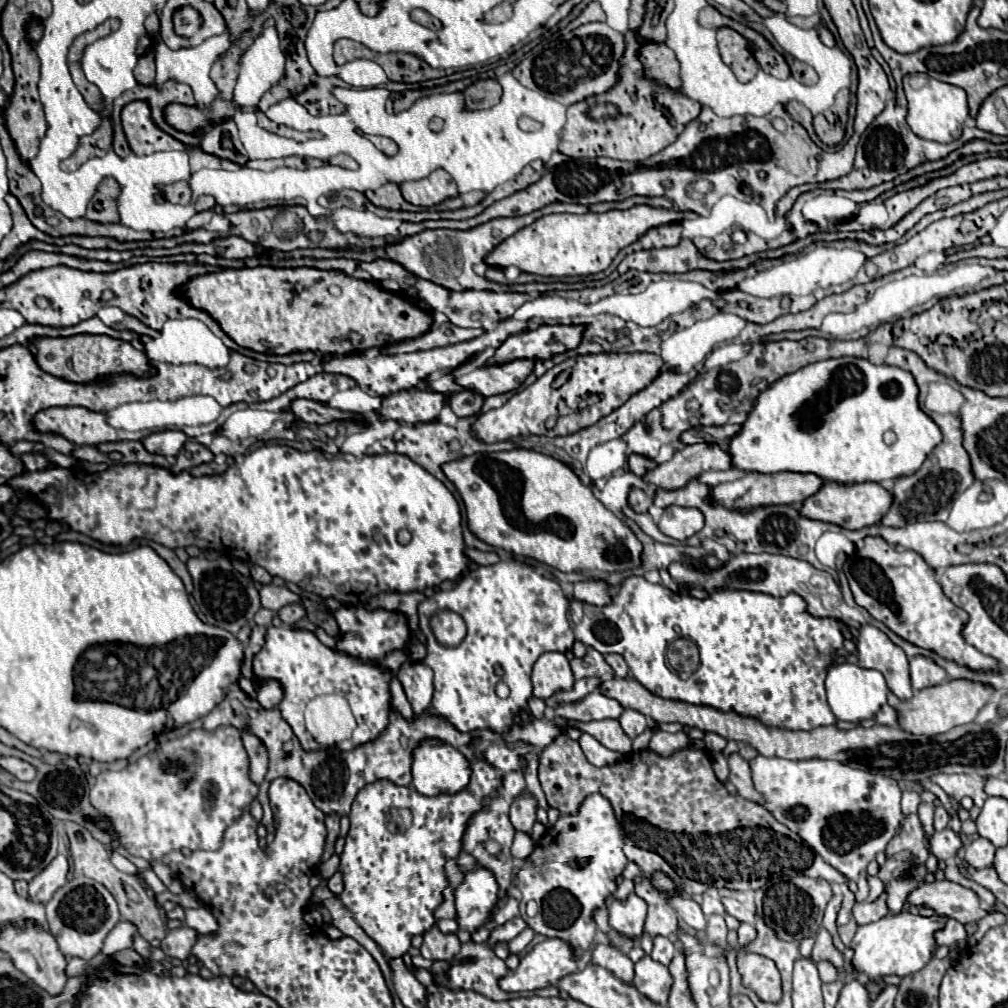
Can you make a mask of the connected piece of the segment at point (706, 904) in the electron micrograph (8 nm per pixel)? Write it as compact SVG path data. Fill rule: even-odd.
M704 894L704 900L702 900L702 912L706 916L712 916L712 914L724 914L724 906L720 902L720 898L712 896L712 894Z

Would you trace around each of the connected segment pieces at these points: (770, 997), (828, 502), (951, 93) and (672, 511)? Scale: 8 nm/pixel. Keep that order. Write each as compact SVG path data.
M738 956L738 968L744 980L744 986L752 988L760 1000L778 1002L782 996L780 974L772 960L764 956Z
M826 482L826 484L822 484L822 488L816 494L808 496L802 502L798 512L800 512L800 516L808 516L810 520L830 522L830 524L836 524L836 526L848 528L848 530L860 530L864 526L872 526L872 524L880 522L880 518L888 512L890 504L892 504L892 494L886 492L880 484L840 486L840 484Z
M912 74L904 78L904 92L908 98L908 126L916 136L940 144L954 142L962 136L962 126L968 118L968 98L962 88L938 82L924 74Z
M668 506L658 522L658 528L662 534L684 542L704 528L704 516L696 508Z

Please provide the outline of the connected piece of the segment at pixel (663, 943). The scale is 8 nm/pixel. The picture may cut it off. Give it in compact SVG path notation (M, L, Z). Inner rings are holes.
M656 936L654 938L654 950L650 954L652 960L668 966L672 962L674 954L676 954L676 946L674 946L674 942L670 938L664 938L664 936Z

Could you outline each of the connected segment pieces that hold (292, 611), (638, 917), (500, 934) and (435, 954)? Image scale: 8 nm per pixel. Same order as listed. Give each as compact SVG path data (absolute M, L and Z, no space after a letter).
M293 603L283 607L278 614L284 623L292 626L306 616L306 610L300 603Z
M630 894L626 900L618 900L608 908L610 928L626 938L638 938L644 932L646 920L646 902L636 894Z
M516 916L516 918L512 918L510 922L506 922L504 926L496 928L496 930L492 932L492 936L490 936L488 944L490 944L490 946L494 946L496 942L510 942L510 940L512 940L512 938L516 938L524 928L526 928L526 922L524 922L520 916Z
M436 926L424 934L424 944L420 948L422 956L428 960L450 962L460 952L460 940L454 934L442 934Z

